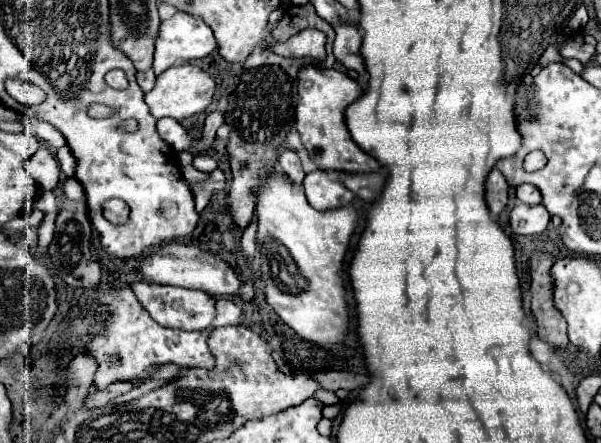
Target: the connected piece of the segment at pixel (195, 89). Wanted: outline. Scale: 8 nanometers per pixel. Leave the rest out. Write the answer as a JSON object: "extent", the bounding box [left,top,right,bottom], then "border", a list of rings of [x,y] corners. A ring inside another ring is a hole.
{"extent":[144,64,214,120],"border":[[[182,64],[182,66],[172,66],[166,72],[162,72],[156,78],[156,86],[144,96],[144,102],[150,108],[150,114],[154,118],[174,118],[174,120],[184,120],[188,116],[194,116],[198,112],[202,112],[210,102],[212,102],[212,94],[214,94],[214,80],[200,70],[198,66],[192,64]]]}

